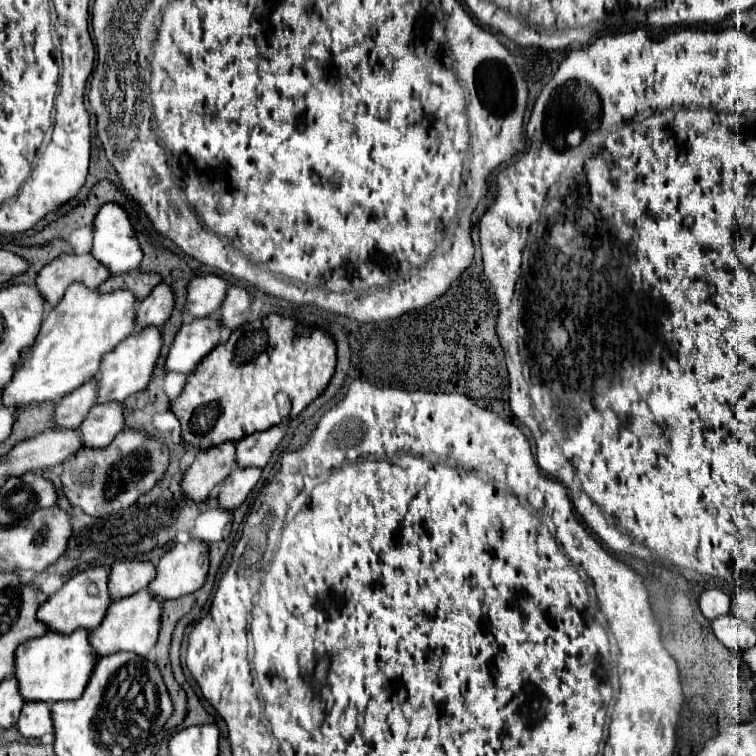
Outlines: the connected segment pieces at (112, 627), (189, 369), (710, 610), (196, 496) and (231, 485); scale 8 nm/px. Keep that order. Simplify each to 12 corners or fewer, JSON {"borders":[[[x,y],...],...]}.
{"borders":[[[143,589],[89,633],[95,657],[157,643],[161,603]],[[215,317],[183,323],[165,359],[165,373],[191,375],[221,341]],[[707,589],[699,609],[707,619],[731,613],[731,597]],[[235,443],[195,455],[183,497],[199,503],[235,467]],[[235,469],[217,501],[237,509],[261,477],[261,469]]]}

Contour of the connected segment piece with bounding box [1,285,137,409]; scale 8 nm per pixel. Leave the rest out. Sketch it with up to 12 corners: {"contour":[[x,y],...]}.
{"contour":[[71,285],[1,403],[59,401],[135,329],[129,291]]}

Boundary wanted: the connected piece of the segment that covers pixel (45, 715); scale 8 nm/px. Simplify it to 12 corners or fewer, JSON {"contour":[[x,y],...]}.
{"contour":[[23,705],[17,729],[25,739],[51,733],[49,705]]}

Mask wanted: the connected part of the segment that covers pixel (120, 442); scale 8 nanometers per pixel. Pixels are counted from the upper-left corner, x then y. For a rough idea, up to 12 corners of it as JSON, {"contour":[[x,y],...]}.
{"contour":[[123,429],[63,463],[91,517],[131,507],[167,469],[157,439]]}

